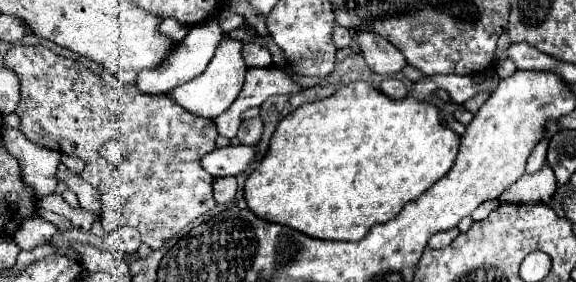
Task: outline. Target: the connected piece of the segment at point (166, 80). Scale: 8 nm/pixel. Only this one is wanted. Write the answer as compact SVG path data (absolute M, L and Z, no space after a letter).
M211 17L211 19L207 19L205 23L191 27L189 35L173 49L173 53L165 59L163 67L151 69L151 71L145 69L145 71L141 71L141 73L137 75L137 79L135 79L137 89L143 91L143 93L147 93L147 95L165 95L165 93L169 93L171 89L175 89L175 87L191 81L191 79L197 77L197 75L201 75L201 73L205 71L207 63L211 61L211 57L213 57L213 53L215 53L215 47L219 45L219 39L223 39L223 31L221 31L221 27L219 27L219 19L217 19L217 17Z

